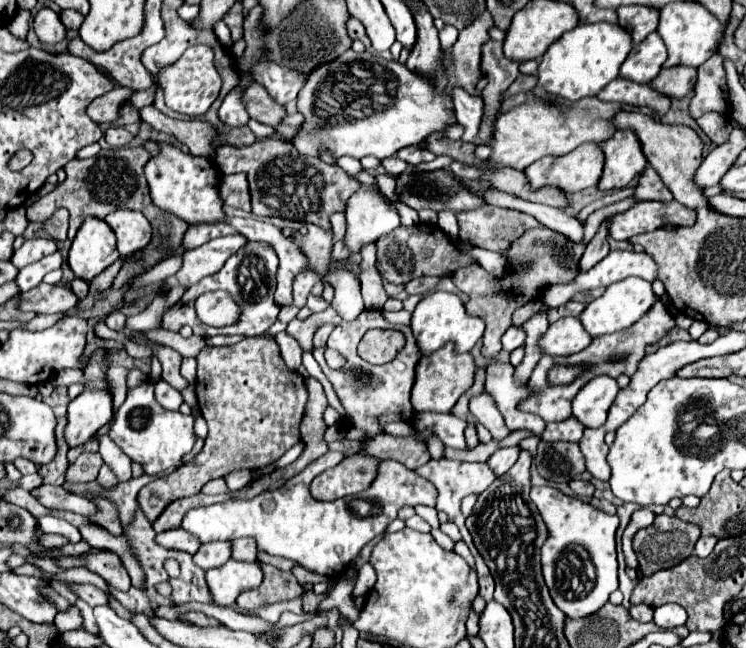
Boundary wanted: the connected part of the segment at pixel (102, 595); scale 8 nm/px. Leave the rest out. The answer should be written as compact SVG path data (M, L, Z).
M79 584L79 586L75 586L75 592L79 594L81 600L85 600L85 602L91 604L91 606L109 604L109 596L107 596L107 592L99 590L99 588L91 586L91 584Z

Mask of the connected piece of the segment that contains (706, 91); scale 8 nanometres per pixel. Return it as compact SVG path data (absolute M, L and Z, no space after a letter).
M715 52L707 62L703 62L697 68L695 96L691 98L691 106L689 106L689 112L693 118L699 118L709 110L729 112L725 70L723 70L723 58L719 56L719 52Z

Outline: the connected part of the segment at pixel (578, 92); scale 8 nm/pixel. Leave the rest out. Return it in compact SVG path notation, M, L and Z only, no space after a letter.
M599 22L599 24L579 24L577 28L565 32L559 40L555 40L549 50L543 54L541 62L539 62L539 86L557 98L565 98L569 102L577 102L585 96L595 96L599 90L603 90L611 80L615 80L619 76L619 68L623 64L623 60L627 58L631 50L631 36L619 26L619 24L607 24L607 22Z

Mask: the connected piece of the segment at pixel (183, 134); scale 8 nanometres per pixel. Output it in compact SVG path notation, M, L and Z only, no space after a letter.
M155 106L141 108L141 120L151 124L155 130L175 136L179 142L189 146L189 152L195 156L215 156L215 148L211 146L211 136L215 136L215 128L201 120L175 120L159 112Z

